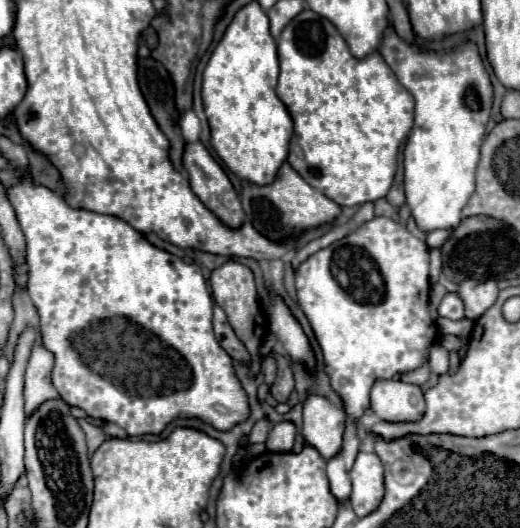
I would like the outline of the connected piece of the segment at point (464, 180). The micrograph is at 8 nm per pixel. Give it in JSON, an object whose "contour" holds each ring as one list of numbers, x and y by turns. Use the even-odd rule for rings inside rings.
{"contour":[[390,27,386,31,380,55,394,71,398,81,414,95,414,127,404,149,404,191,410,213,420,231,454,229,462,221,462,207,474,193,474,175,480,161,480,143,492,107,492,85,480,61,476,45,466,43,454,53,420,53,402,41],[462,55,456,71,446,69,434,75,432,65]]}

